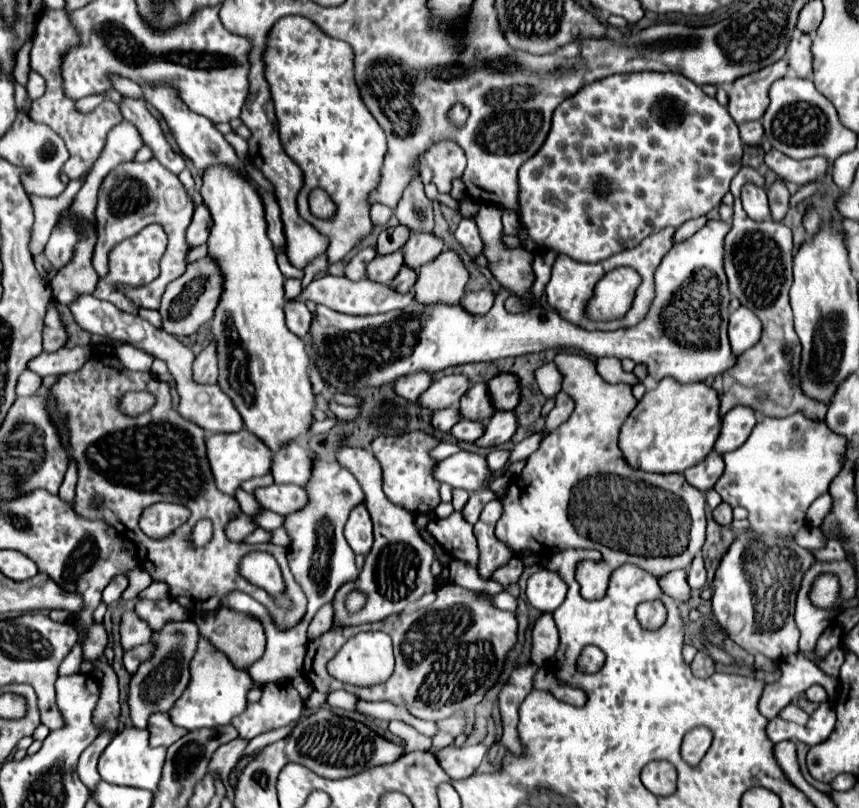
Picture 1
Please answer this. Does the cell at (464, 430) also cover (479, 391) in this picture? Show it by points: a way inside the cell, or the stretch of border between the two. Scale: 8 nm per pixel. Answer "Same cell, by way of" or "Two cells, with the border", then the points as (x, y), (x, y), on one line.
Two cells, with the border (460, 419), (467, 419), (474, 423), (481, 423), (482, 425), (484, 425)

